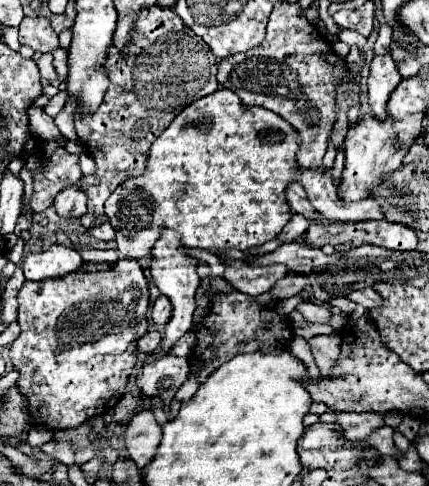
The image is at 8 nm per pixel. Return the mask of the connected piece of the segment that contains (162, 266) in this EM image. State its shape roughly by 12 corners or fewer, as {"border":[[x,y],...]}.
{"border":[[162,232],[152,248],[150,274],[172,302],[162,352],[192,326],[198,260],[178,232]]}

